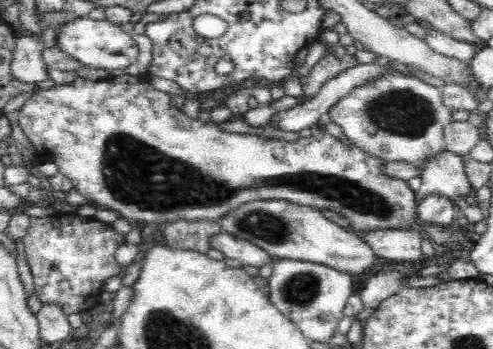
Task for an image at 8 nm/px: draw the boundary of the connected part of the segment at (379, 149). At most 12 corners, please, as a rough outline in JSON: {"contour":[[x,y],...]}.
{"contour":[[394,69],[328,113],[388,162],[445,150],[454,111],[438,87]]}

